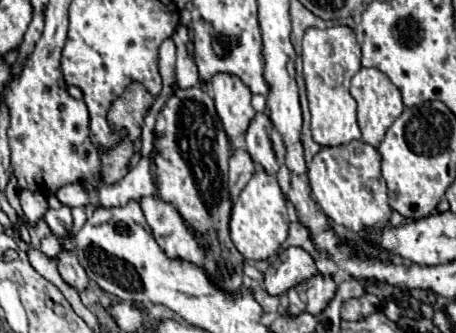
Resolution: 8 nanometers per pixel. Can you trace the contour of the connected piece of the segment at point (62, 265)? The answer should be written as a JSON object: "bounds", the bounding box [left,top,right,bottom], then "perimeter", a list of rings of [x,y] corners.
{"bounds":[56,250,90,290],"perimeter":[[[60,250],[58,256],[56,256],[56,262],[58,262],[58,272],[60,272],[60,276],[64,278],[66,284],[76,286],[78,290],[84,290],[84,288],[90,286],[90,280],[86,276],[84,268],[80,266],[80,262],[78,262],[74,252]]]}

